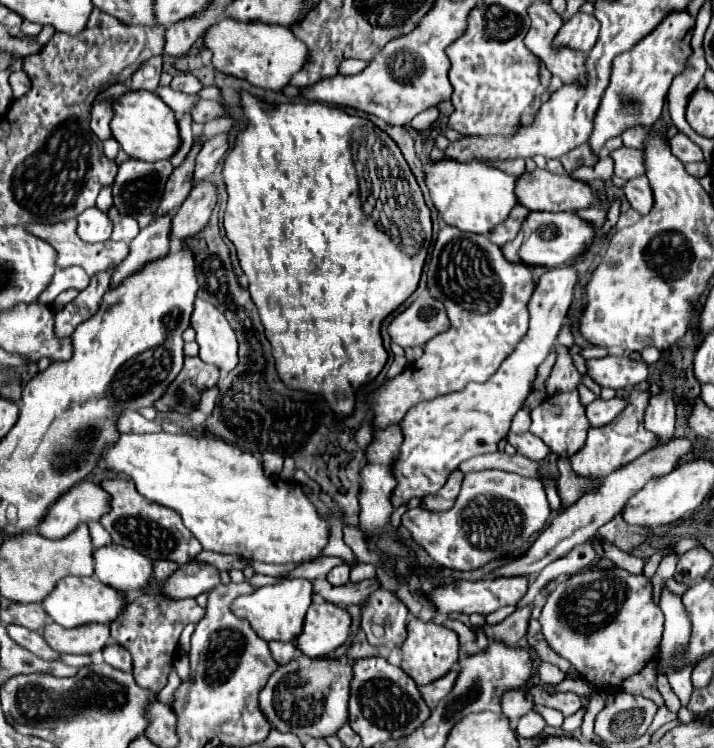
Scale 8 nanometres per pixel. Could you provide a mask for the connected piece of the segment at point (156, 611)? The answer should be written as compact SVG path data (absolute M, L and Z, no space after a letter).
M142 593L130 603L130 619L118 619L112 631L112 641L130 651L134 661L134 679L140 687L160 693L172 671L172 663L178 649L178 637L188 623L198 623L204 617L204 609L194 599L168 599L162 593Z

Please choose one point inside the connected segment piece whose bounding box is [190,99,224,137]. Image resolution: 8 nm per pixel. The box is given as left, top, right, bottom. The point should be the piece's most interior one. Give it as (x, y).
(204, 111)

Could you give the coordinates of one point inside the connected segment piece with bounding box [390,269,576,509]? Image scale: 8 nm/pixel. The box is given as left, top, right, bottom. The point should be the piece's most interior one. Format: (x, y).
(438, 436)

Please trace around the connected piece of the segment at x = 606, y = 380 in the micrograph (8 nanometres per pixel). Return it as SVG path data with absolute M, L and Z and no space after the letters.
M608 353L602 359L586 361L586 375L592 381L596 381L600 387L634 389L634 385L638 385L640 381L646 381L648 367L642 361Z

